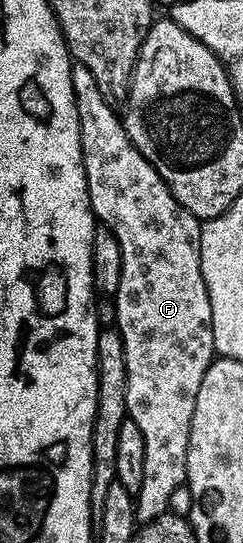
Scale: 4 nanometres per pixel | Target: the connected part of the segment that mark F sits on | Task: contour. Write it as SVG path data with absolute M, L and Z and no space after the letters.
M74 64L71 87L79 111L79 139L93 215L100 224L108 225L115 239L119 239L123 255L121 282L115 294L115 327L121 333L123 353L127 355L125 411L143 435L143 485L135 496L135 504L137 520L144 523L154 521L159 514L166 512L170 508L169 500L176 495L177 488L186 484L195 399L207 367L215 360L211 299L201 270L202 222L192 217L177 202L153 164L133 146L122 118L120 121L113 110L116 108L110 101L103 99L103 95L99 95L99 87L95 87L95 77L87 67Z

